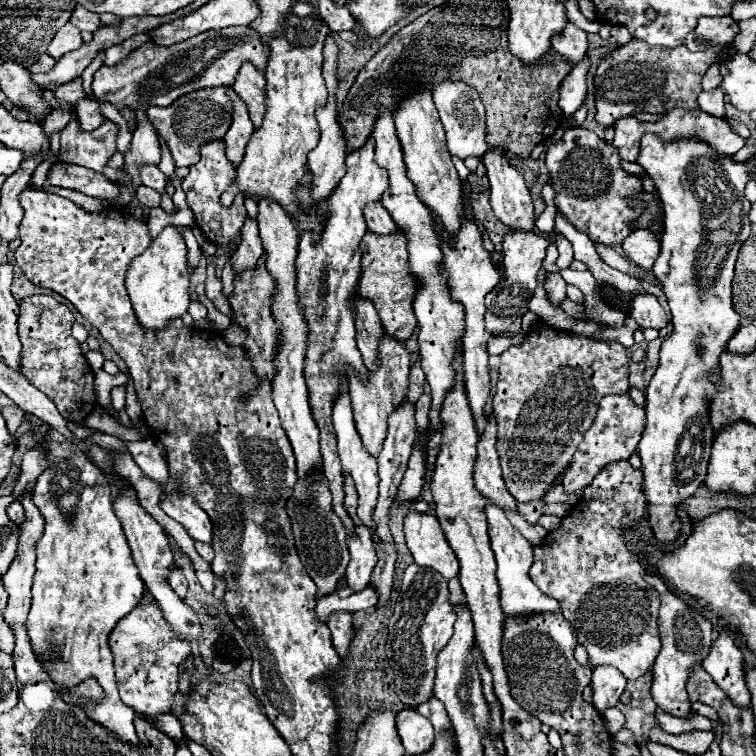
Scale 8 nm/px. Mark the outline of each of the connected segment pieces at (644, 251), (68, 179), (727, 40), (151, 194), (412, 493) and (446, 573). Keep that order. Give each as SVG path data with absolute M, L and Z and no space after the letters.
M636 229L632 231L632 235L628 235L628 239L624 239L622 249L630 257L630 261L640 265L642 269L652 269L660 255L660 241L658 235L650 229Z
M56 163L56 165L52 165L52 169L48 173L48 179L50 179L52 185L76 189L76 191L80 191L84 195L98 197L98 199L118 201L118 197L120 197L118 183L110 181L102 173L88 171L86 167L76 167L76 165L68 165L68 163Z
M730 15L726 17L704 17L698 19L696 29L688 35L686 47L690 51L702 51L708 47L724 47L734 43L738 35L738 21L734 21Z
M140 185L140 187L138 187L136 197L138 197L138 201L144 203L146 207L160 207L160 203L162 203L162 193L158 193L156 189L146 187L146 185Z
M416 447L412 451L412 457L408 461L408 469L404 473L400 491L398 491L398 501L408 501L408 499L418 499L422 485L424 485L424 453L420 451L420 447Z
M410 511L404 517L404 535L414 563L440 571L444 579L458 575L458 559L434 515Z

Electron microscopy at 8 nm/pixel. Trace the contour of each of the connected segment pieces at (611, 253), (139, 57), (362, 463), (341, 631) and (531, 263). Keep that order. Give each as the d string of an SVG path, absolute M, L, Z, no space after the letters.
M596 245L596 251L598 255L614 269L626 273L626 275L636 275L638 273L638 267L634 267L626 257L622 257L616 249L608 249L608 247L602 247L602 245Z
M224 27L224 29L212 29L206 33L200 33L184 43L176 43L172 47L160 47L160 45L152 45L146 43L138 49L134 49L128 59L124 59L122 63L118 63L116 67L106 67L102 65L96 73L94 73L94 81L92 81L92 92L94 100L90 95L86 95L85 99L79 101L74 110L77 114L80 129L82 131L92 131L98 128L106 117L101 113L100 102L114 103L118 109L120 107L130 107L130 109L148 109L150 105L160 105L166 107L170 105L174 99L178 99L180 95L186 95L190 91L196 89L204 89L204 87L218 87L218 85L232 85L242 63L252 63L258 71L264 71L266 63L268 63L268 51L266 51L266 43L260 43L260 35L256 35L256 31L252 31L252 27Z
M346 387L334 403L332 421L334 421L334 429L336 429L336 437L338 437L338 453L340 453L340 461L342 461L342 471L352 477L352 481L356 485L356 491L358 491L358 509L356 509L356 513L362 519L362 523L372 531L374 541L378 541L378 545L380 545L380 537L376 535L376 521L374 521L374 515L372 515L372 509L376 507L376 499L378 499L378 483L380 483L378 467L376 467L376 459L372 455L368 455L368 451L362 447L362 441L356 433L356 427L354 427L354 421L352 421L350 397L348 397Z
M334 613L328 623L332 631L332 643L342 659L348 659L350 647L354 641L354 627L352 627L352 615L350 613Z
M508 231L502 241L502 257L504 257L504 277L486 295L486 329L492 335L498 333L520 333L520 321L524 313L528 311L528 301L534 295L534 289L538 285L538 271L542 267L542 261L546 257L548 241L540 237L538 233L530 231Z

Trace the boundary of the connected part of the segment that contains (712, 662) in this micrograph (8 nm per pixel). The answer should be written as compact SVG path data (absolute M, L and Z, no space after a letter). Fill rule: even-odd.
M718 635L712 643L710 655L702 661L714 683L724 689L734 707L750 707L750 691L746 687L746 665L742 651L734 645L732 637Z

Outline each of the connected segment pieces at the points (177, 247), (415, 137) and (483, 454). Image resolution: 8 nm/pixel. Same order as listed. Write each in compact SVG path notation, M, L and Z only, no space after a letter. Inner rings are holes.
M168 225L144 251L130 263L126 275L128 295L138 317L138 323L146 329L164 329L170 321L182 317L188 311L188 271L186 271L186 243L176 227Z
M418 91L412 97L404 99L396 109L394 123L396 123L398 139L402 143L404 161L408 167L408 179L414 183L416 195L438 217L438 221L442 223L446 233L450 233L450 239L454 239L454 235L460 231L460 223L464 219L462 181L452 163L452 157L448 155L444 129L442 129L440 117L436 115L432 95L428 91Z
M490 415L490 425L486 425L480 441L478 441L478 457L476 457L476 467L474 467L474 483L476 489L494 505L502 509L510 509L518 513L516 501L508 493L502 473L500 473L500 463L498 463L498 453L496 453L496 421Z

